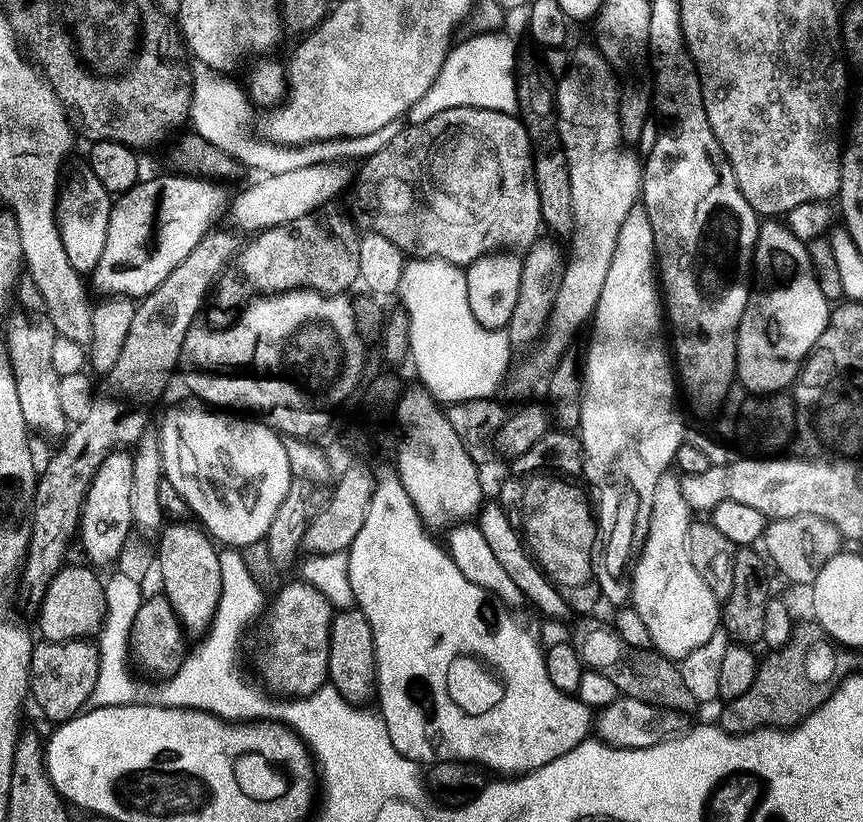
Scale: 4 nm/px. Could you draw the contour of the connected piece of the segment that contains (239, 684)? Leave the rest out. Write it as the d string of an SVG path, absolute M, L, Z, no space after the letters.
M225 547L219 555L221 598L217 602L211 627L197 643L201 644L185 655L180 669L167 681L168 689L164 696L168 700L165 701L173 708L210 712L221 718L252 718L256 712L256 696L244 685L244 680L236 669L236 643L239 642L244 627L248 623L251 625L265 607L266 595L254 584L237 549Z

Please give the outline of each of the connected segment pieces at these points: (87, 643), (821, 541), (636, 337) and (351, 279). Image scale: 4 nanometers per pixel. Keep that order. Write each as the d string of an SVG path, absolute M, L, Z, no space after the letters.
M88 638L44 640L33 647L30 696L33 701L36 699L46 719L51 722L71 720L87 705L94 682L98 682L99 661L100 649Z
M802 514L781 520L769 519L764 525L763 544L765 548L763 551L771 567L773 564L790 583L804 586L811 585L822 570L822 566L826 566L830 558L834 558L842 551L840 531L830 522L826 522L826 518L818 518L814 514Z
M637 206L630 210L630 214L626 214L626 222L622 222L618 230L618 246L614 246L614 258L606 274L606 283L602 285L596 315L590 321L592 341L588 344L588 352L586 348L586 359L582 364L584 398L580 402L578 429L580 446L584 450L582 476L592 483L594 508L598 513L598 532L602 537L598 572L608 580L618 579L623 572L625 575L626 569L643 548L654 506L654 486L658 486L660 479L671 469L668 467L671 466L676 451L679 450L680 444L682 448L686 440L684 420L676 409L678 380L674 375L674 364L670 359L669 349L666 347L666 328L662 323L662 296L658 291L656 267L654 230L650 230L650 218L646 210Z
M325 206L310 214L302 214L302 218L294 218L294 222L255 233L249 239L252 241L237 251L219 277L221 302L232 308L235 304L251 301L257 294L267 298L297 290L311 290L324 296L347 293L347 288L360 278L358 250L361 233L356 232L355 223L352 225L338 209L332 207L336 206Z

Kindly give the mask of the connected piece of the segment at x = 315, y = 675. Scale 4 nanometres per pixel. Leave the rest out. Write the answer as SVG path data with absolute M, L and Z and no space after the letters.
M288 582L271 597L252 636L252 664L270 691L288 696L284 698L303 698L325 687L333 615L332 605L313 584Z

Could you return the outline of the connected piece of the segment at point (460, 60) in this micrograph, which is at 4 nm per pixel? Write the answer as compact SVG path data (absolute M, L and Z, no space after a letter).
M484 30L473 40L464 40L449 51L442 62L442 70L438 78L434 78L434 86L414 102L414 106L406 113L411 123L417 124L442 110L450 110L458 106L471 108L493 108L499 112L517 111L516 77L518 55L516 44L508 36L497 30Z

